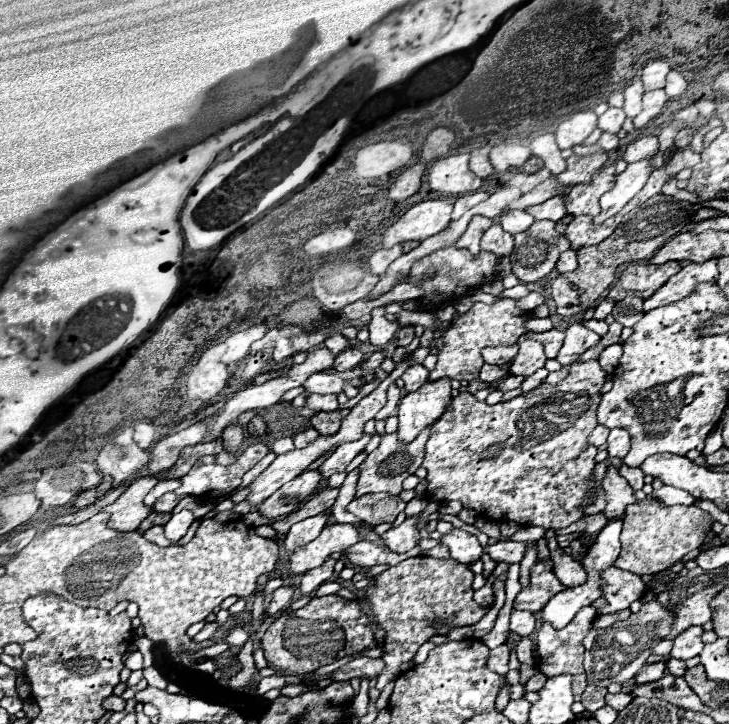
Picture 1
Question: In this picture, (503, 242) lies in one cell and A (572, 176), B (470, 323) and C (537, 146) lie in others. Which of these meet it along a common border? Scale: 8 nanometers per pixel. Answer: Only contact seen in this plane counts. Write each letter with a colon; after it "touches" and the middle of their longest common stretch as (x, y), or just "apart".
A: apart
B: apart
C: apart

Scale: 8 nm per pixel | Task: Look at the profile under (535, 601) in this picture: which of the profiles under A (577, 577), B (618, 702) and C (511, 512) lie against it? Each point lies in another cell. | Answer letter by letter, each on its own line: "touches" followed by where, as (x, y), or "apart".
A: touches (556, 575)
B: apart
C: apart

